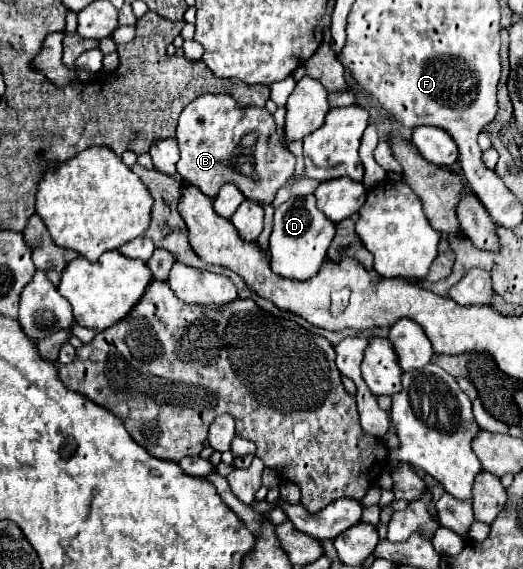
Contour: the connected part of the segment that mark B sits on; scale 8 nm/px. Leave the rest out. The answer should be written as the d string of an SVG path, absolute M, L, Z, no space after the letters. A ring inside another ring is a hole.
M200 95L184 107L176 125L176 139L180 147L178 173L186 183L200 187L208 197L216 197L224 183L234 183L246 199L260 205L272 203L276 191L294 173L294 155L278 141L272 113L260 107L240 107L232 95ZM276 157L276 175L268 173Z

